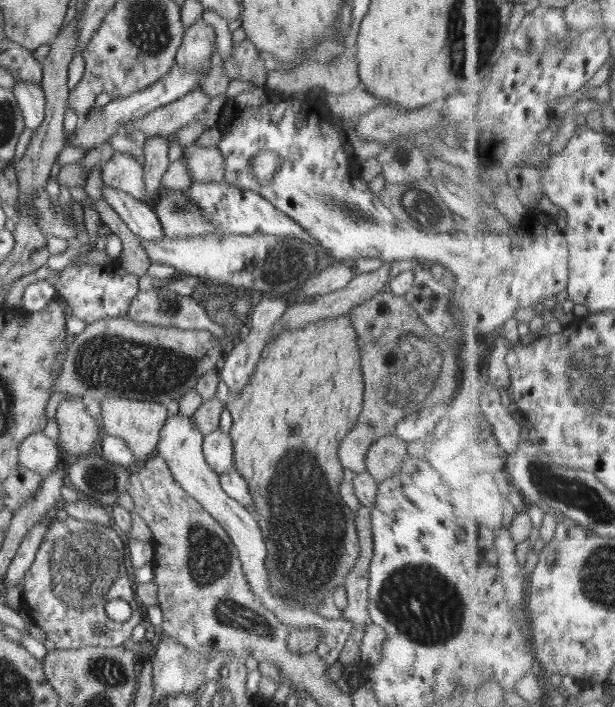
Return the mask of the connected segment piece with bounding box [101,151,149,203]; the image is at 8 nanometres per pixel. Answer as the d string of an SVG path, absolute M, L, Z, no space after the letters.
M115 151L104 165L101 178L108 186L131 194L136 200L149 203L143 167L130 155Z

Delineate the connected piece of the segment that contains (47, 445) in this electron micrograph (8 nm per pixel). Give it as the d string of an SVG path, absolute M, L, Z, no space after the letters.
M43 432L27 436L18 446L19 465L43 477L49 475L58 467L58 460L60 460L56 442L57 439L49 438Z

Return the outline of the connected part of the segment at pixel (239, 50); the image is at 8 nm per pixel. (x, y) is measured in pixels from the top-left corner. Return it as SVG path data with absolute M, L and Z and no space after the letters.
M246 38L240 43L233 42L233 47L232 59L224 62L224 70L229 78L241 77L265 84L267 72L264 69L264 60L258 57L258 50L253 42Z

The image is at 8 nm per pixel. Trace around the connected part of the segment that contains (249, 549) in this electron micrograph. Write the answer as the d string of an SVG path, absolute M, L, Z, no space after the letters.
M168 414L166 422L160 431L160 440L155 455L164 460L177 483L192 498L195 498L204 507L204 510L212 515L212 518L218 521L220 526L228 533L236 550L239 552L242 572L246 575L246 580L249 582L254 597L268 611L273 612L277 620L288 626L290 630L294 628L306 630L311 626L317 628L319 641L315 650L328 667L334 664L354 627L353 623L342 618L339 620L326 620L326 618L316 614L314 610L310 610L308 605L285 596L276 596L276 593L272 592L270 576L268 576L268 570L266 570L266 544L264 544L257 517L243 504L240 504L224 492L219 481L219 475L212 471L212 468L204 459L203 434L197 429L193 416L184 417L180 414L169 416Z

